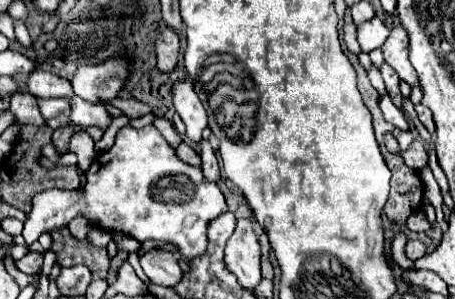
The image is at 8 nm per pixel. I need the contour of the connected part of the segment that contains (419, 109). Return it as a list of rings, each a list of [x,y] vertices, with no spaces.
[[[421,104],[415,106],[415,112],[417,112],[421,124],[429,130],[429,134],[433,134],[433,132],[435,132],[435,124],[433,124],[433,116],[431,116],[431,112],[429,112],[425,106],[421,106]]]

